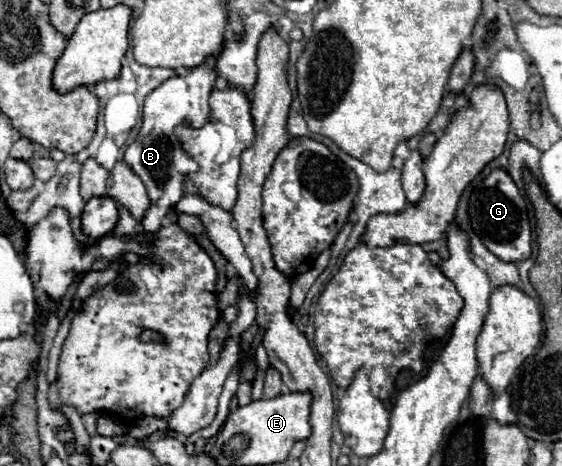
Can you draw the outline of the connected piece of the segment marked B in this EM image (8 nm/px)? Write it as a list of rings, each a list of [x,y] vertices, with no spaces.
[[[202,63],[194,69],[188,69],[184,77],[176,75],[164,81],[144,101],[140,133],[124,153],[124,163],[142,179],[152,199],[152,207],[148,209],[142,221],[142,231],[154,233],[160,229],[162,217],[168,213],[170,207],[174,207],[182,199],[182,183],[186,181],[186,175],[198,169],[198,165],[184,153],[184,149],[176,141],[174,127],[176,125],[200,127],[204,125],[204,121],[208,121],[208,97],[216,79],[218,79],[216,65]]]

